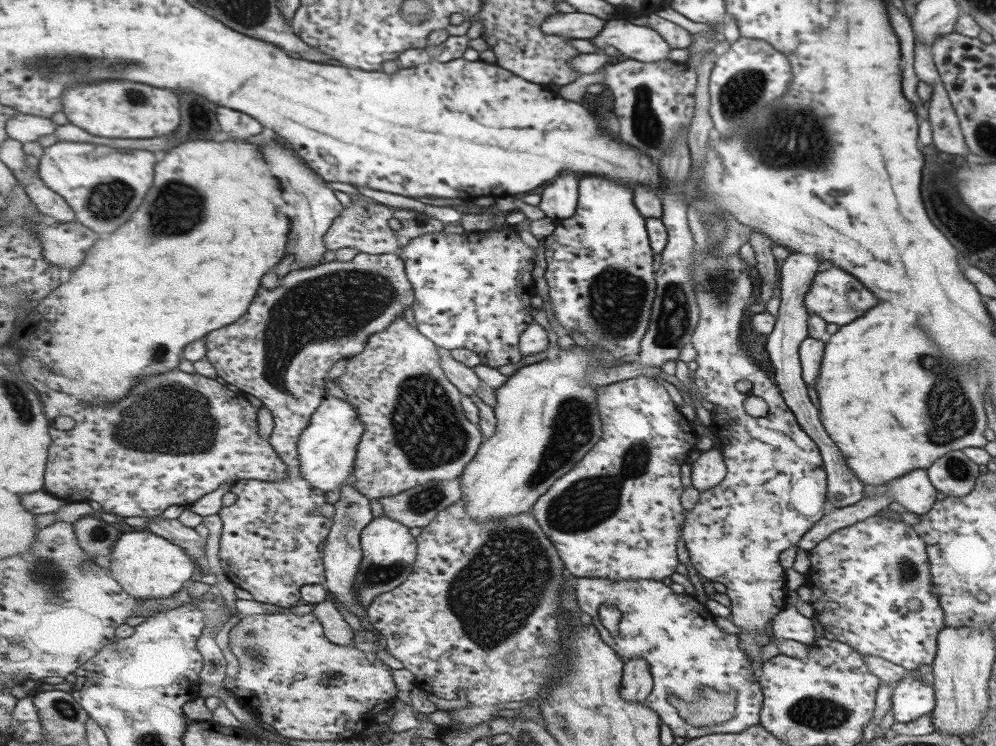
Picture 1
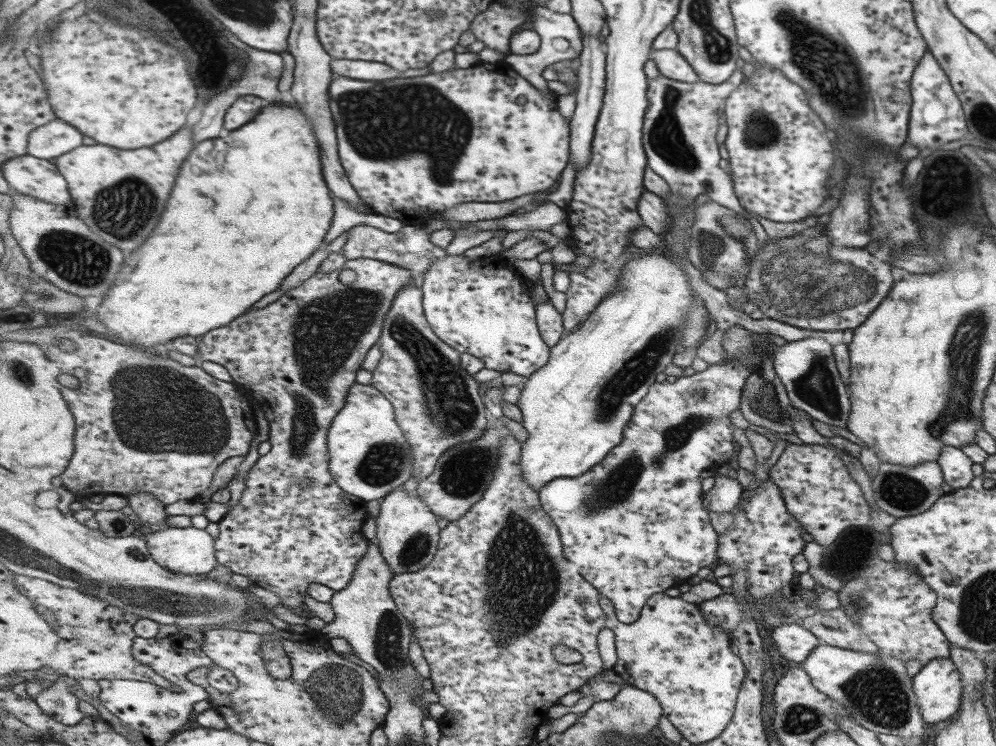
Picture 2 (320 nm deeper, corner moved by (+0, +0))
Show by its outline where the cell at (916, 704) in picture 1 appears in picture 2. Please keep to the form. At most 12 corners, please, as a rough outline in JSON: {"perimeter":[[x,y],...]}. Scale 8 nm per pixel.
{"perimeter":[[948,657],[911,678],[922,719],[957,713],[961,675]]}

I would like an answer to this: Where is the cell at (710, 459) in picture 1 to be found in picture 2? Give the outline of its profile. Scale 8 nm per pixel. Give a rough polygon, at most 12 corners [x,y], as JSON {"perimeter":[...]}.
{"perimeter":[[714,472],[703,495],[711,512],[734,511],[743,491],[727,475]]}

